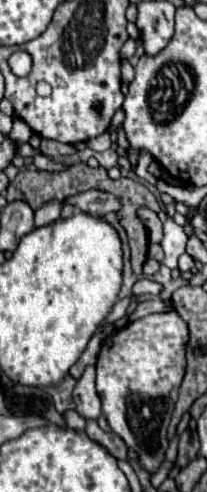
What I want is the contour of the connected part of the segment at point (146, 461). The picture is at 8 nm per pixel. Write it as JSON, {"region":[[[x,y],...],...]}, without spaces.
{"region":[[[164,311],[150,313],[106,335],[102,341],[102,349],[98,353],[96,391],[102,399],[102,413],[106,415],[112,431],[120,435],[126,441],[126,445],[138,453],[142,467],[146,467],[150,473],[156,473],[156,469],[166,459],[168,449],[166,429],[174,411],[174,403],[178,399],[180,383],[186,373],[186,345],[188,345],[186,321],[176,311]]]}

